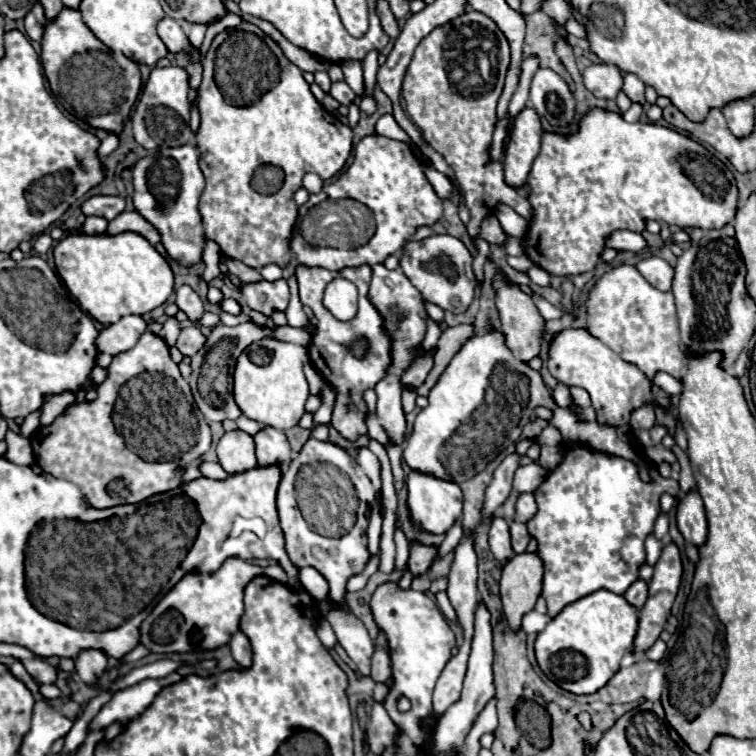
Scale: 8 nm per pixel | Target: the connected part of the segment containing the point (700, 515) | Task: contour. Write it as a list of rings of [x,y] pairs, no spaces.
[[[691,489],[677,503],[677,527],[681,535],[687,539],[687,543],[693,543],[695,547],[705,543],[707,519],[705,519],[703,501],[695,489]]]

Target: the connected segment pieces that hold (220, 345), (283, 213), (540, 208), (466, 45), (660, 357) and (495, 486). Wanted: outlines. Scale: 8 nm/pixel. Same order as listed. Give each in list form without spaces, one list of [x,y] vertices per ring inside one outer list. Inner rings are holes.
[[[223,323],[215,325],[215,329],[211,331],[211,335],[207,337],[207,343],[203,347],[203,351],[199,353],[203,361],[191,361],[193,365],[193,371],[195,371],[195,377],[189,377],[191,381],[191,391],[193,391],[193,397],[195,397],[195,403],[199,407],[199,411],[203,413],[203,417],[207,421],[225,421],[225,419],[237,419],[241,415],[241,409],[237,407],[235,399],[233,399],[233,369],[235,369],[235,361],[237,357],[243,353],[245,347],[249,347],[253,341],[257,339],[279,339],[279,341],[289,341],[289,343],[295,343],[295,345],[303,345],[303,347],[309,347],[311,343],[311,333],[305,329],[305,327],[299,327],[299,329],[293,329],[289,325],[285,327],[275,327],[275,329],[261,329],[257,327],[255,323],[243,323],[243,325],[237,325],[237,327],[227,327]]]
[[[241,23],[237,29],[245,33],[245,47],[237,47],[235,35],[231,35],[231,31],[223,31],[213,39],[203,59],[203,81],[199,85],[201,125],[195,135],[195,147],[201,153],[199,165],[205,175],[205,191],[201,195],[199,213],[205,223],[207,239],[215,241],[225,257],[237,259],[253,269],[261,269],[271,263],[285,269],[293,257],[289,243],[297,223],[297,203],[293,201],[293,195],[301,187],[305,173],[317,173],[321,179],[331,179],[345,165],[351,155],[353,133],[351,127],[343,125],[315,101],[307,81],[303,79],[303,71],[283,55],[269,35],[249,23]],[[247,35],[251,39],[249,43],[259,39],[259,45],[247,45]]]
[[[591,109],[581,125],[579,131],[571,137],[561,137],[555,133],[545,133],[541,139],[541,151],[533,163],[533,169],[529,173],[527,185],[531,187],[531,195],[529,195],[529,203],[533,205],[533,223],[527,229],[527,235],[523,237],[523,247],[525,247],[525,255],[539,267],[543,267],[545,271],[549,271],[551,275],[579,275],[585,271],[595,269],[597,261],[599,261],[599,253],[603,251],[603,241],[609,233],[617,231],[617,229],[629,229],[629,231],[643,231],[645,229],[645,219],[655,219],[655,221],[663,221],[667,225],[677,225],[681,229],[687,227],[699,227],[699,229],[723,229],[727,223],[733,221],[735,217],[735,209],[737,209],[737,183],[729,173],[723,161],[719,161],[717,157],[713,157],[711,151],[707,151],[701,143],[689,139],[687,135],[681,135],[673,129],[655,125],[655,123],[627,123],[621,115],[611,113],[611,111],[603,111],[603,109]]]
[[[469,11],[451,23],[433,29],[417,45],[401,89],[411,121],[419,127],[423,139],[445,157],[465,191],[465,203],[471,211],[467,233],[477,247],[473,269],[479,281],[483,281],[483,263],[489,255],[489,245],[479,239],[479,229],[483,219],[493,213],[495,205],[511,205],[527,223],[531,223],[531,205],[527,205],[527,199],[503,181],[503,165],[499,161],[489,161],[495,107],[503,91],[507,67],[509,43],[501,29],[487,15]]]
[[[633,265],[615,267],[595,283],[587,301],[587,321],[593,337],[609,343],[615,353],[635,363],[649,379],[653,379],[657,371],[667,371],[671,377],[683,381],[685,357],[681,351],[673,293],[655,289]]]
[[[509,453],[501,465],[495,469],[493,473],[493,481],[491,485],[487,487],[487,493],[485,493],[485,503],[483,503],[483,517],[491,517],[503,503],[505,499],[509,497],[511,493],[511,483],[513,483],[513,473],[515,469],[519,467],[519,461],[521,461],[521,455],[519,453]]]

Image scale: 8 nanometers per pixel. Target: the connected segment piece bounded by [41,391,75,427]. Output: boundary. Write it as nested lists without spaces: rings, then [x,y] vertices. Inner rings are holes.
[[[65,391],[65,393],[59,393],[59,395],[53,395],[53,397],[47,397],[43,407],[41,407],[41,425],[47,427],[55,421],[55,417],[59,417],[67,405],[71,405],[75,401],[75,395]]]

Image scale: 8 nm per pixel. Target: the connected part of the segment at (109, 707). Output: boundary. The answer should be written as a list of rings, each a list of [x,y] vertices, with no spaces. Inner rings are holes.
[[[169,673],[163,679],[143,679],[137,685],[119,689],[111,697],[111,701],[107,705],[103,705],[103,709],[95,715],[89,729],[105,729],[107,725],[111,725],[115,721],[121,721],[123,725],[127,725],[131,719],[141,715],[151,705],[151,701],[163,687],[173,685],[179,679],[181,679],[179,673]]]

